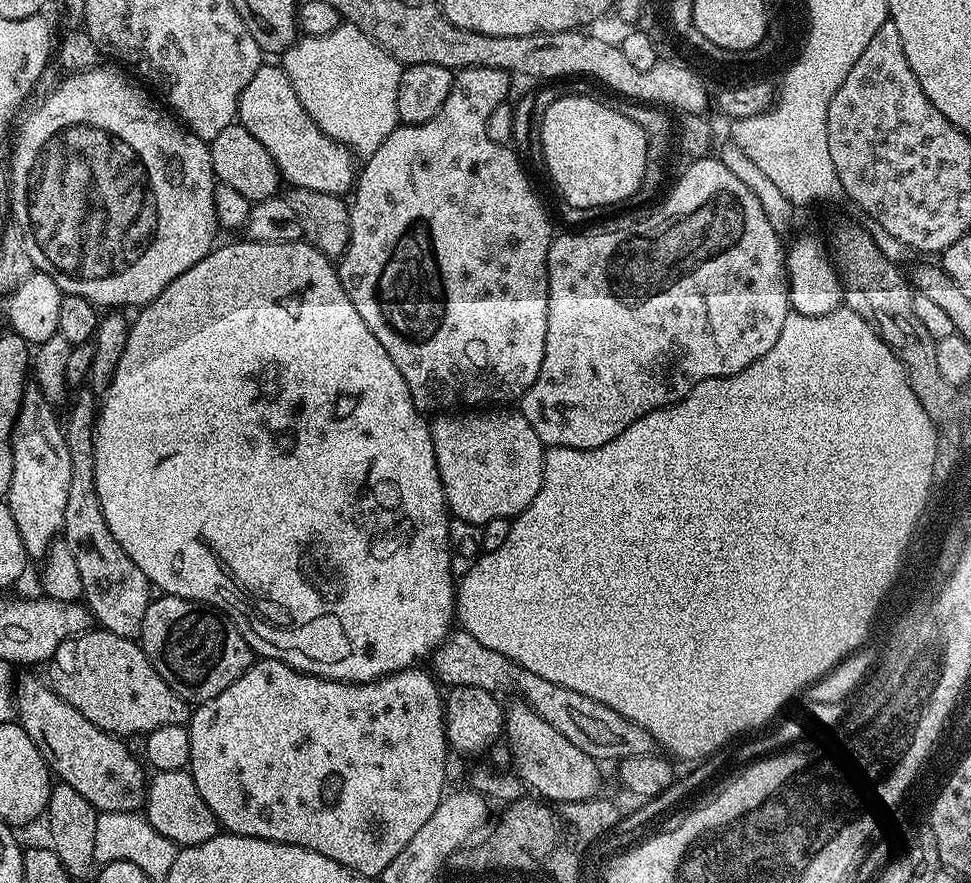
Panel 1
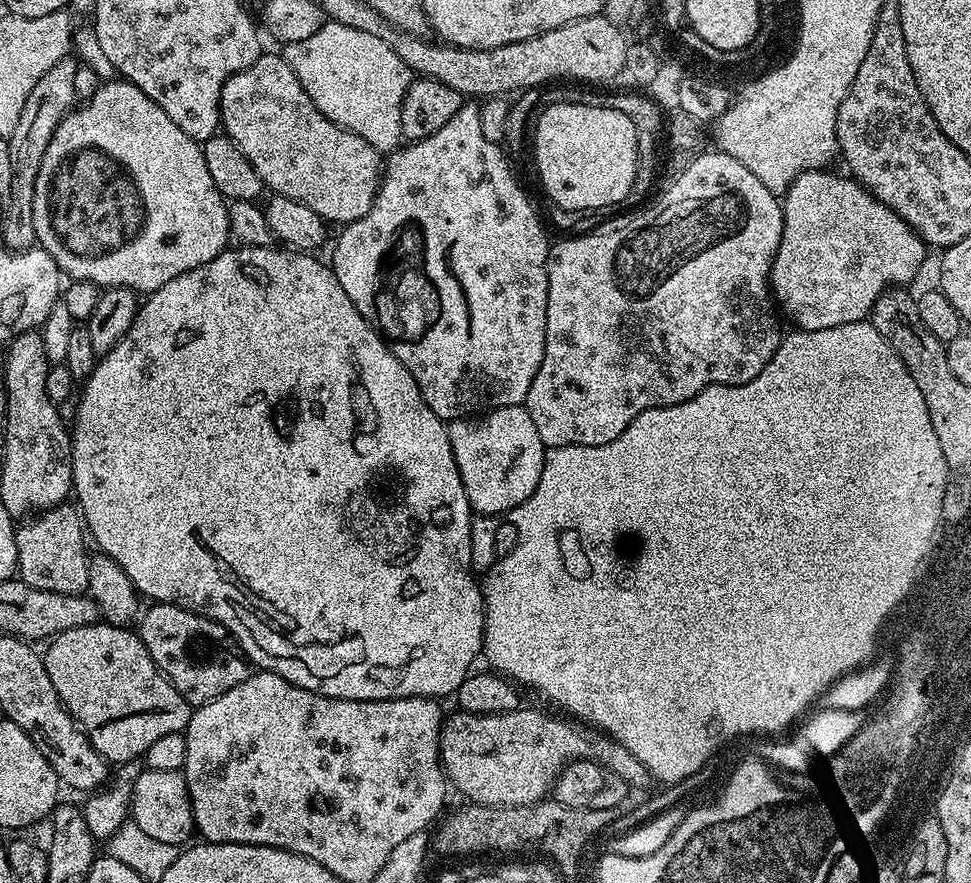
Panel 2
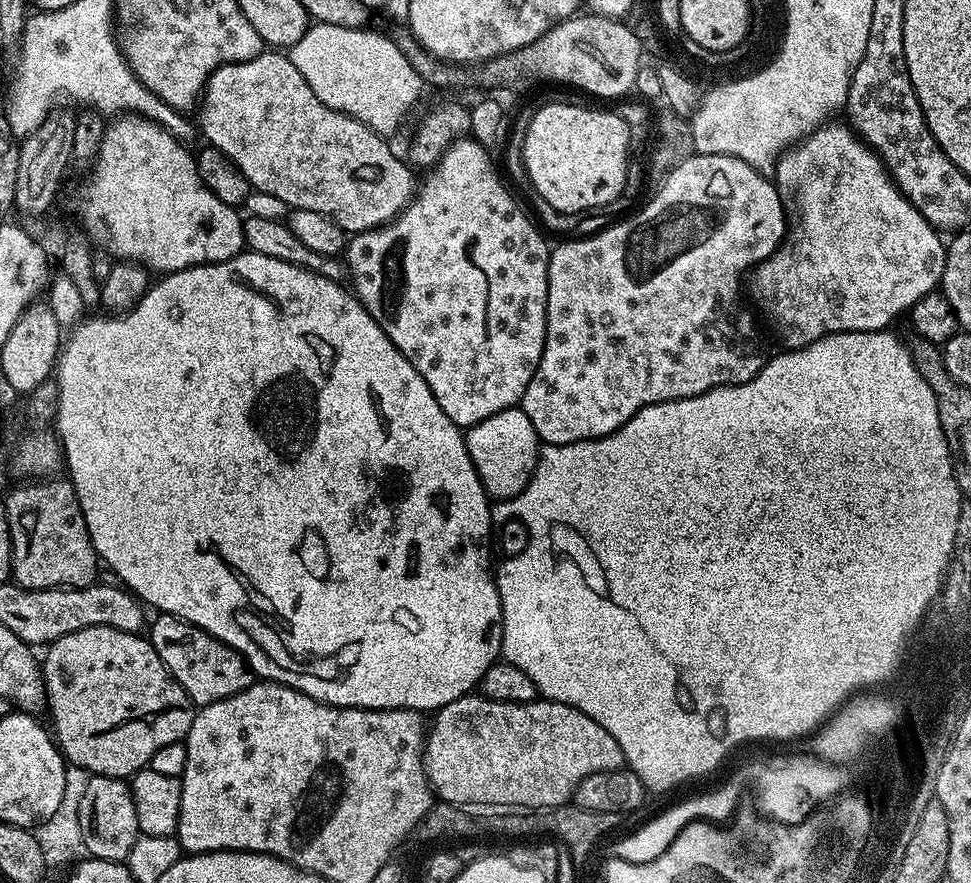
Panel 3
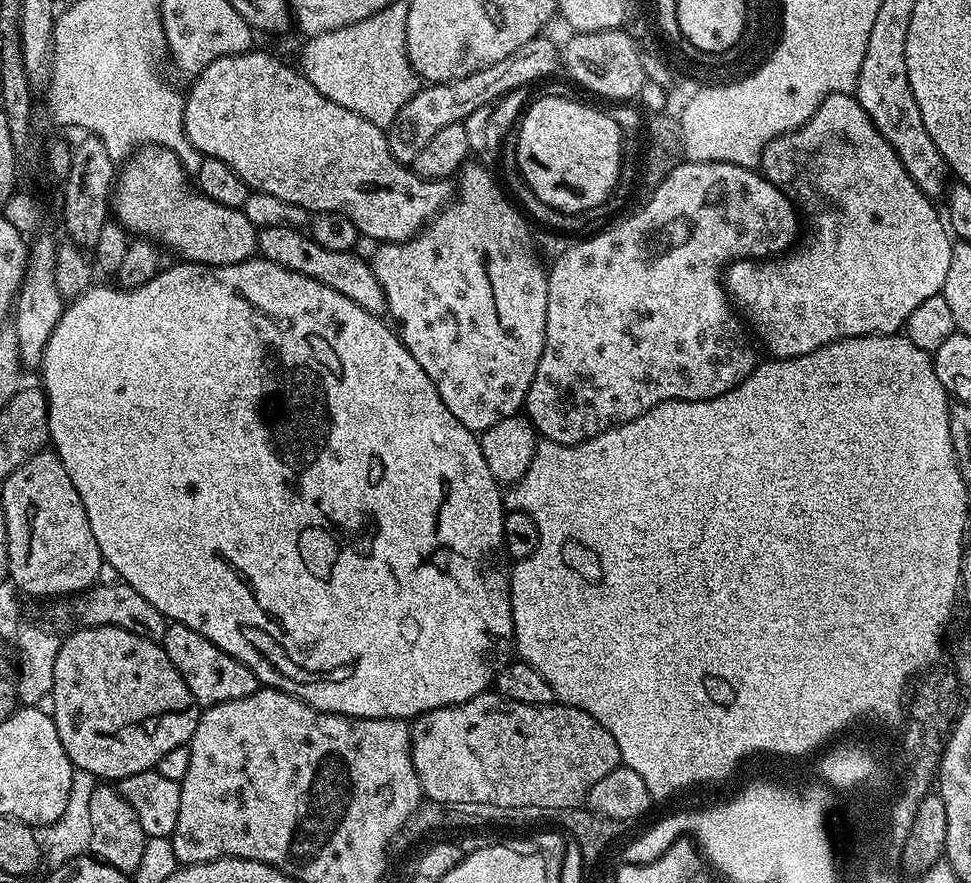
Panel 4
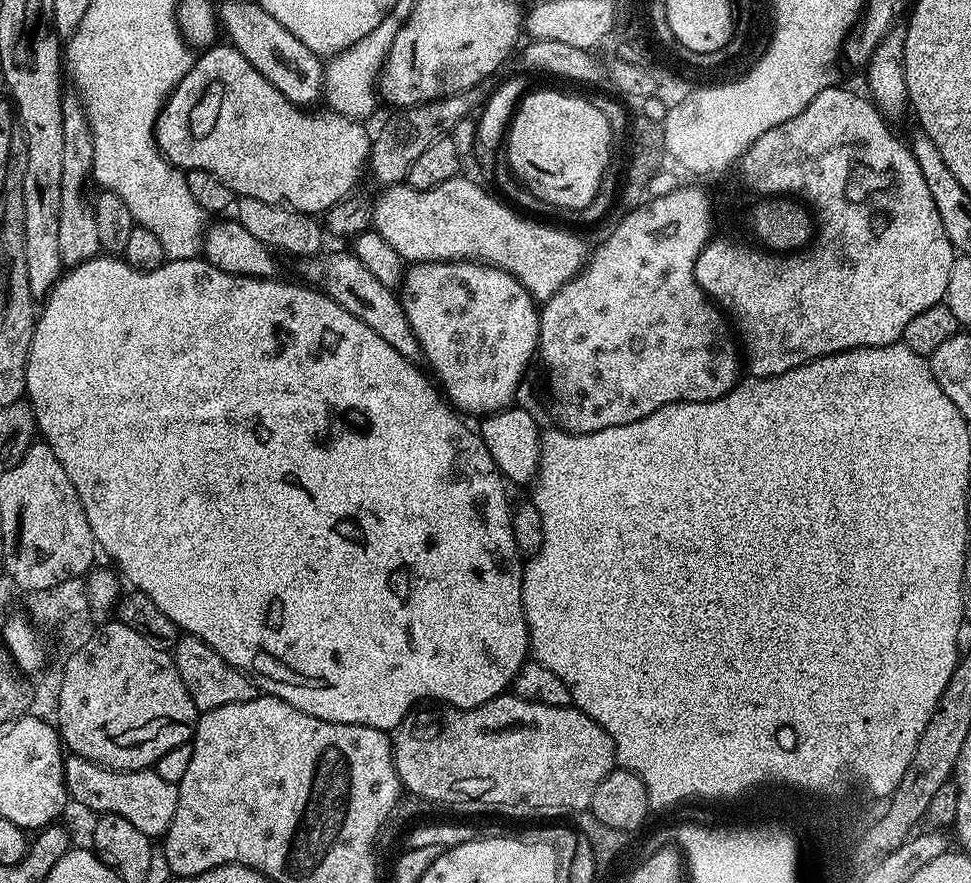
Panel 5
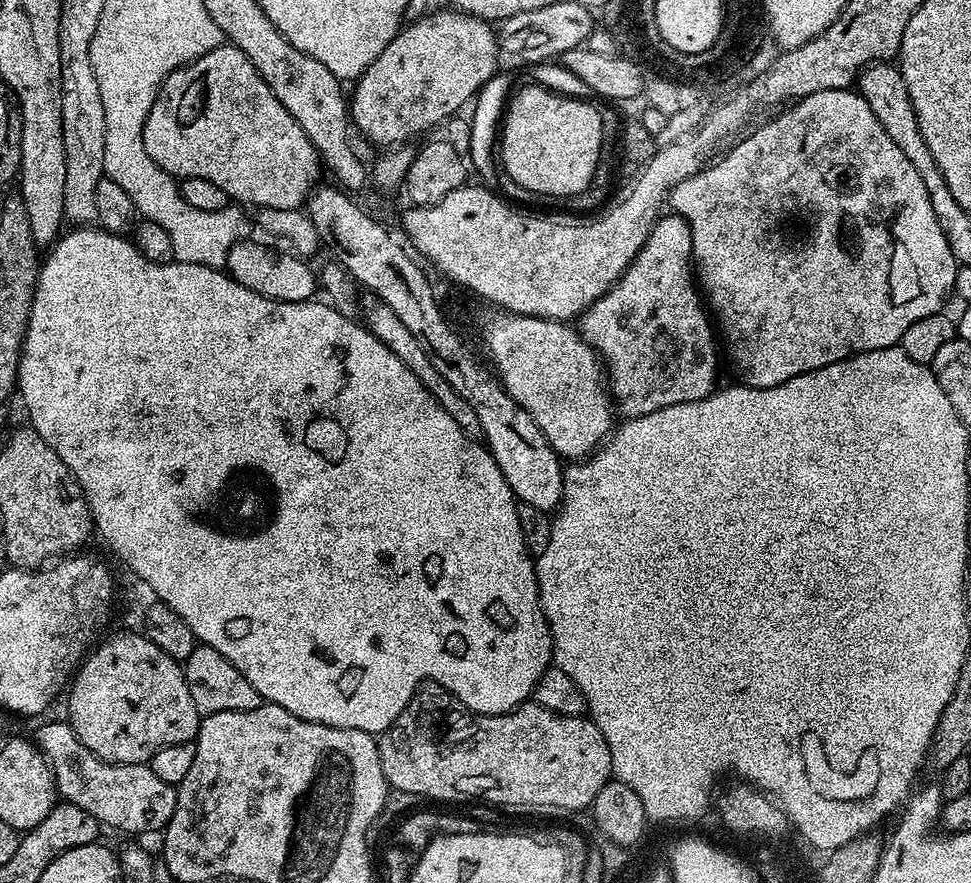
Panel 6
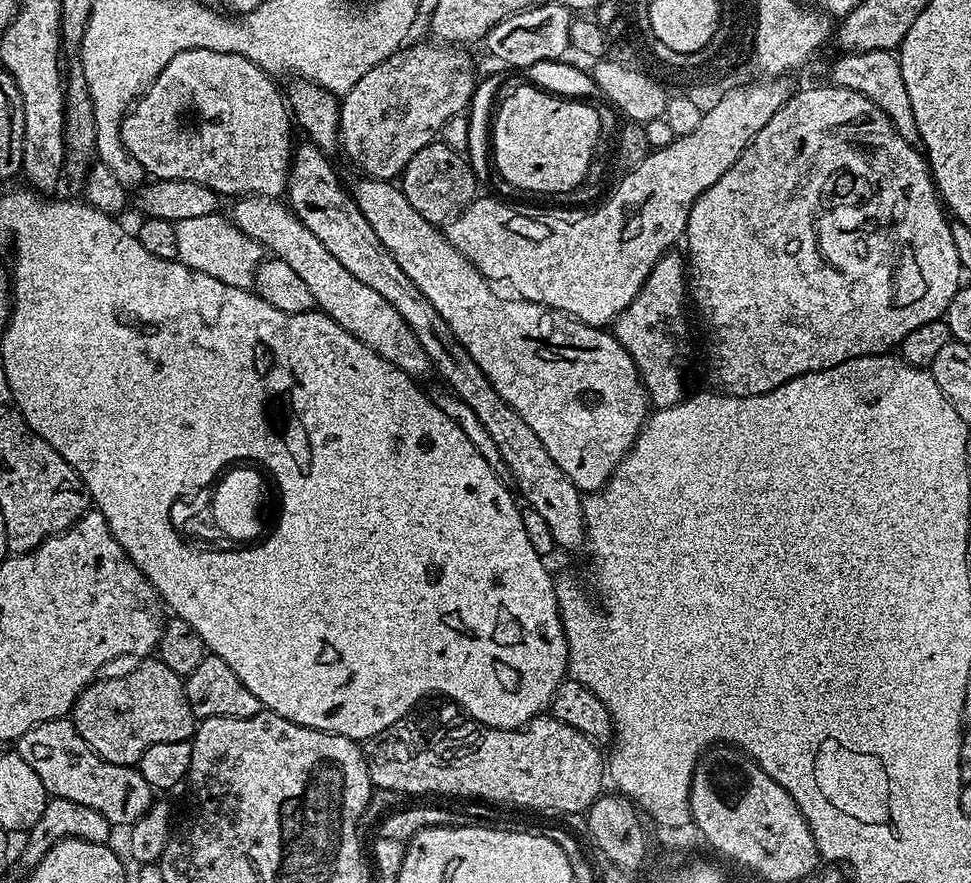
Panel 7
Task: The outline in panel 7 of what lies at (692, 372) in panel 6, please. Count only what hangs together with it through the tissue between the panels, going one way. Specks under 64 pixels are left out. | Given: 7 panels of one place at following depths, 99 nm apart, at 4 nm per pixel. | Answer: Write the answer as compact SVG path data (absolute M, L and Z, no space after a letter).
M673 250L662 257L650 270L642 290L622 310L622 314L614 321L614 335L618 342L634 358L634 366L640 372L640 380L648 391L648 399L656 408L669 408L679 400L685 399L684 367L688 364L688 316L684 313L684 300L686 304L686 260L679 251Z

